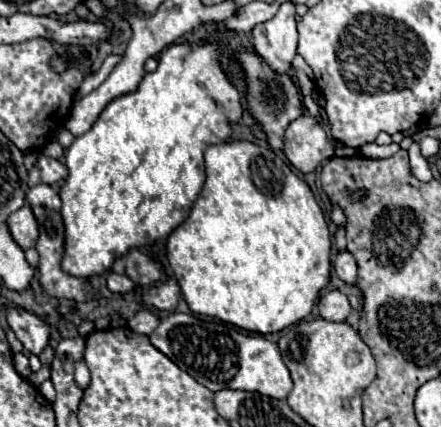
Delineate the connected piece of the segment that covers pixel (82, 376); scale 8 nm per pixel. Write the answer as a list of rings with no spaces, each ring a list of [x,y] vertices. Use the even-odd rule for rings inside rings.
[[[77,361],[75,363],[75,381],[81,389],[85,389],[89,385],[89,369],[85,361]]]

